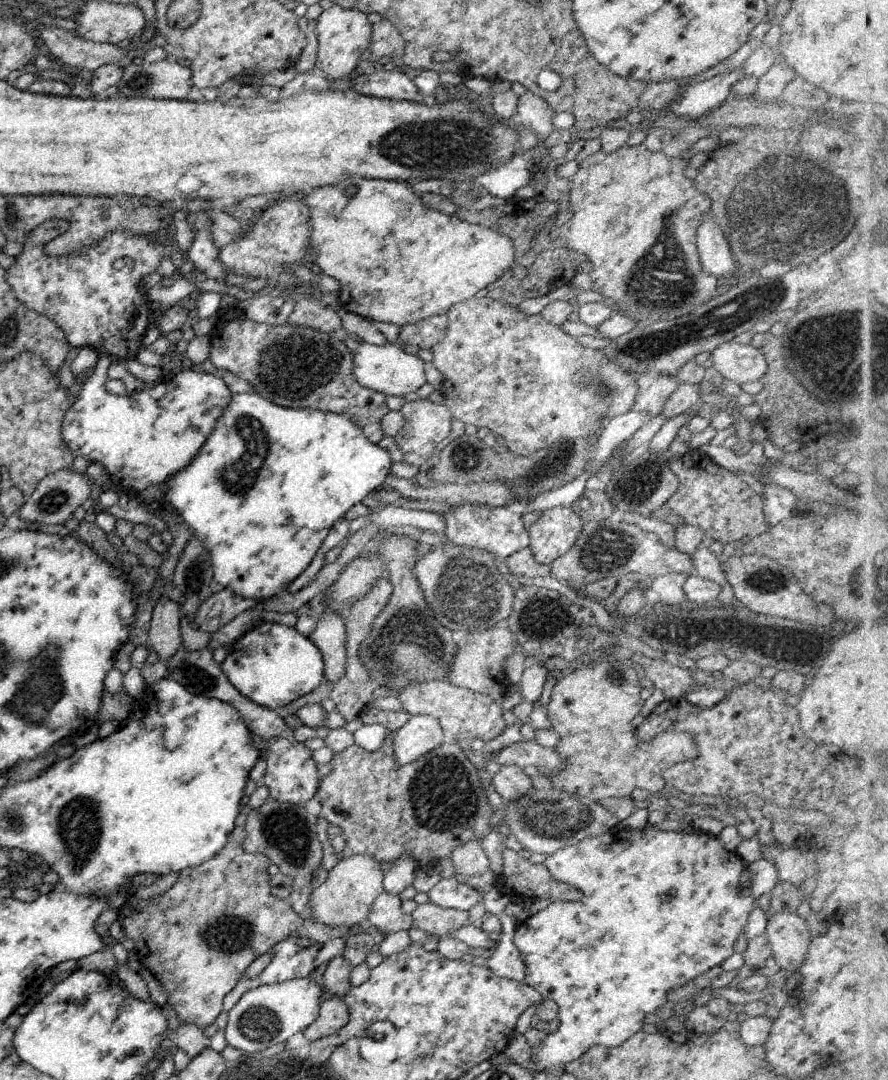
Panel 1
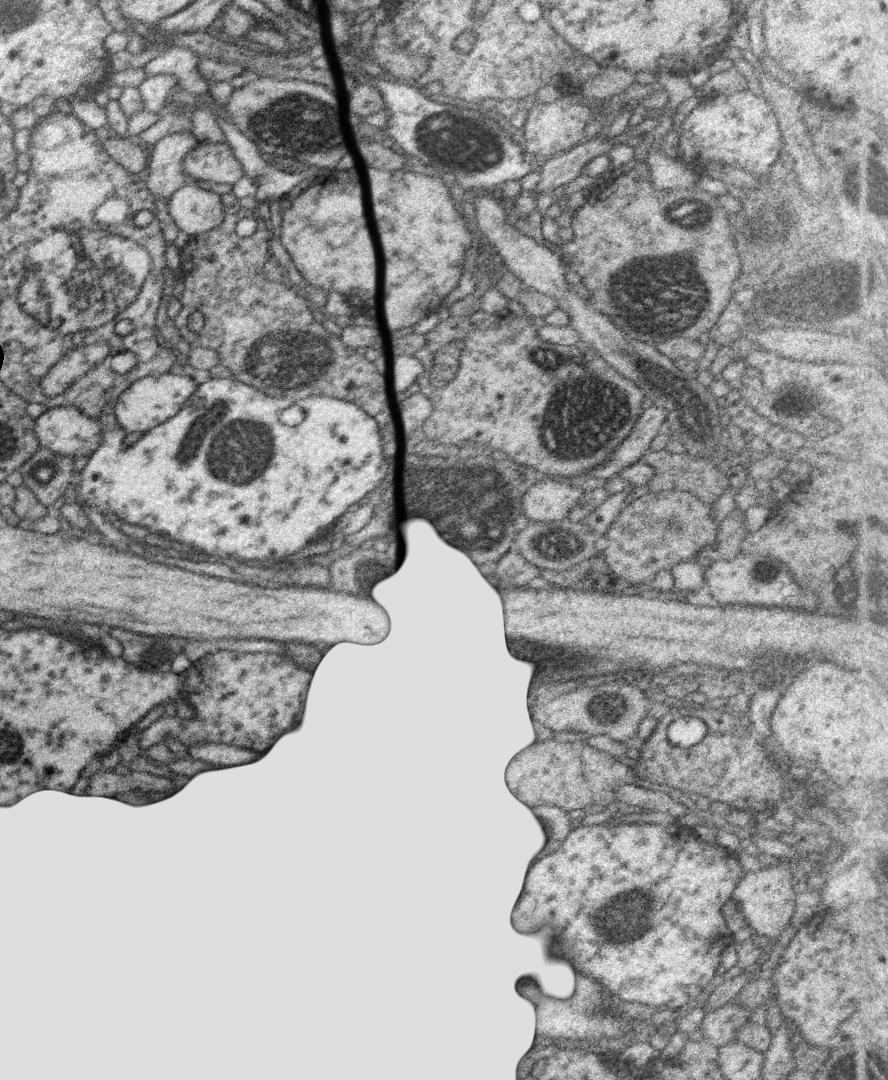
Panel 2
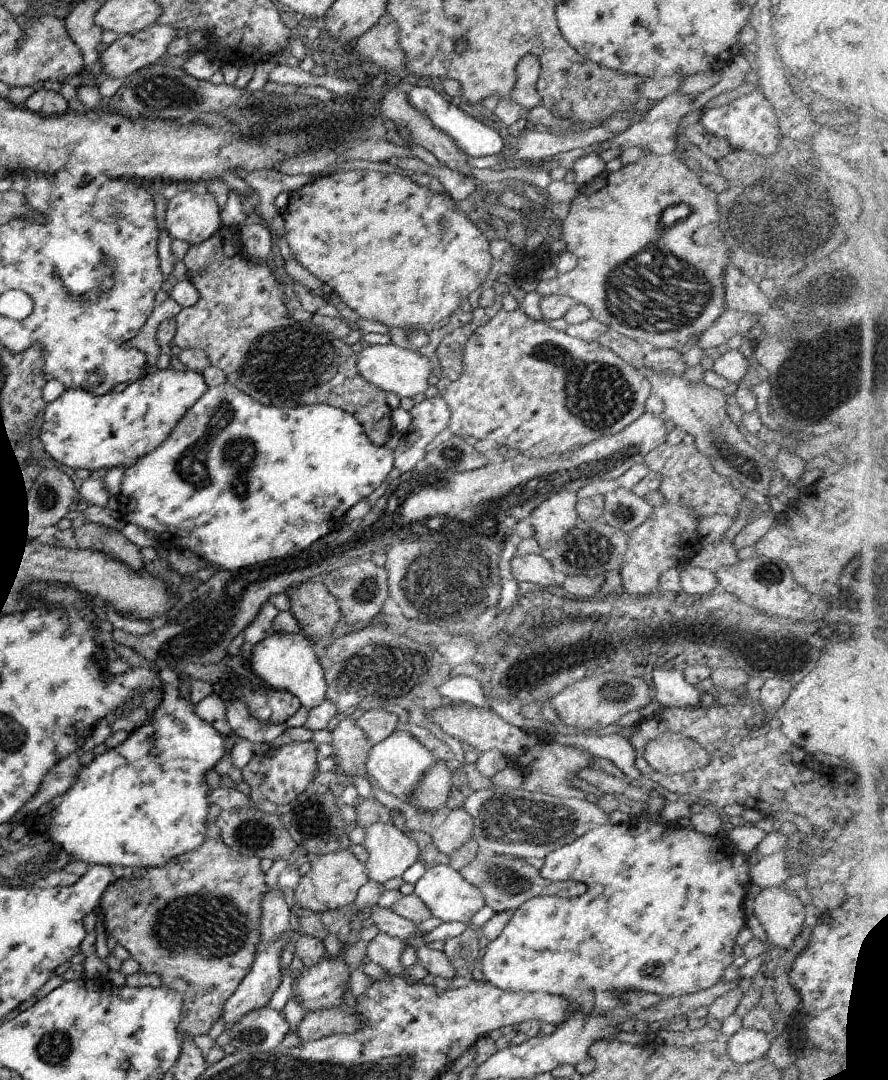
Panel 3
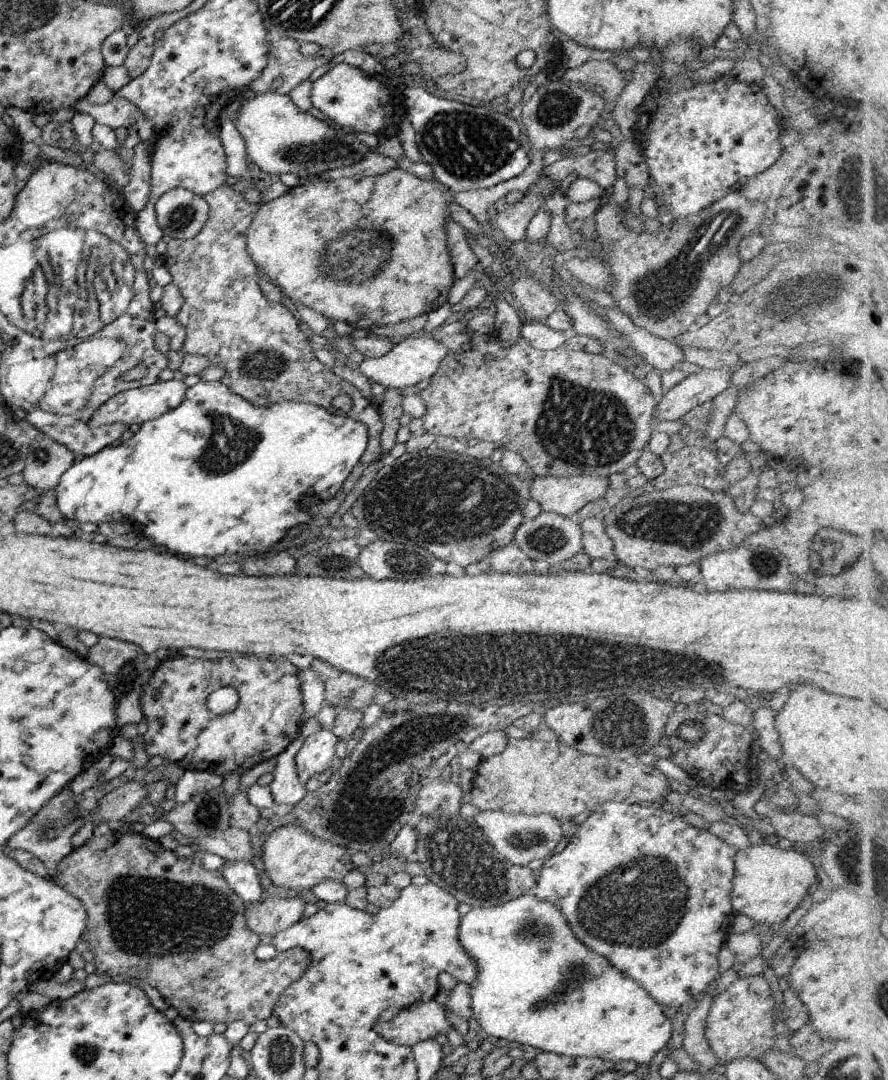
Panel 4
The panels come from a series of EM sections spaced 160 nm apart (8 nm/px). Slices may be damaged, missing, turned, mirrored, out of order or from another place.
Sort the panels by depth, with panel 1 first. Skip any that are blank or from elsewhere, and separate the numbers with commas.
1, 3, 2, 4

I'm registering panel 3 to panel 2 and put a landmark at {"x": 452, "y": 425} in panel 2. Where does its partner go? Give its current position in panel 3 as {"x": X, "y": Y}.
{"x": 465, "y": 423}

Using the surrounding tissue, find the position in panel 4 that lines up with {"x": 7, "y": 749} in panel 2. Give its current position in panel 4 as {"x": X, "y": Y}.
{"x": 0, "y": 750}

